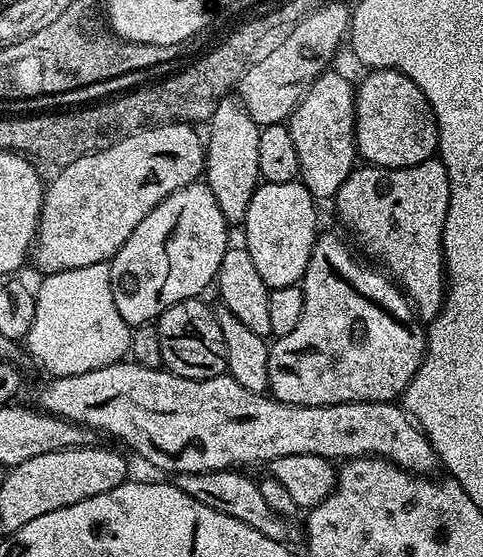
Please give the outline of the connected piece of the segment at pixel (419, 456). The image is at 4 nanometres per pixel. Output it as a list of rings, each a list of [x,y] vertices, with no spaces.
[[[120,361],[110,363],[104,367],[93,369],[89,373],[77,373],[76,375],[57,375],[46,380],[48,383],[39,391],[38,410],[46,411],[49,415],[56,415],[62,419],[68,419],[79,424],[84,429],[92,432],[104,431],[115,439],[120,439],[127,447],[132,447],[141,458],[155,467],[170,473],[201,473],[202,471],[225,471],[238,468],[238,463],[263,463],[268,464],[272,459],[289,457],[290,455],[319,455],[328,461],[335,461],[340,455],[340,460],[357,459],[365,455],[374,455],[381,459],[387,459],[406,471],[412,473],[431,473],[437,467],[437,456],[433,445],[427,439],[427,435],[420,429],[419,424],[403,410],[402,406],[394,402],[386,403],[338,403],[337,405],[325,405],[324,407],[298,407],[292,403],[277,403],[274,399],[258,391],[250,391],[242,387],[235,378],[226,373],[213,377],[212,379],[186,379],[172,371],[160,369],[159,367],[145,367],[142,363],[134,361]]]

